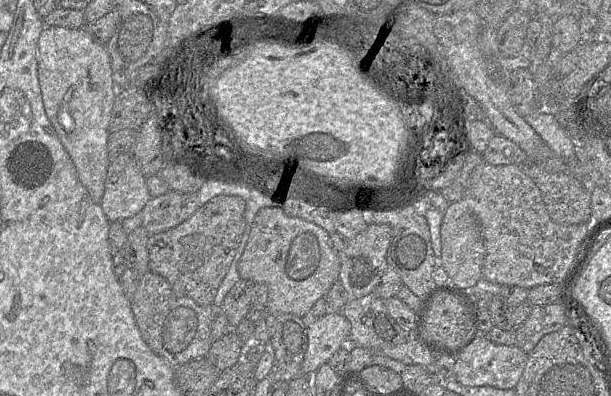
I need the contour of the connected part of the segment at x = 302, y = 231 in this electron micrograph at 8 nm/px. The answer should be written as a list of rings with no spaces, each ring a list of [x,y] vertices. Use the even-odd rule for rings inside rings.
[[[264,207],[258,211],[238,263],[238,274],[242,281],[250,284],[264,284],[268,288],[266,307],[269,314],[304,317],[338,281],[339,273],[340,256],[334,250],[330,234],[325,229],[299,217],[290,217],[280,207]]]

